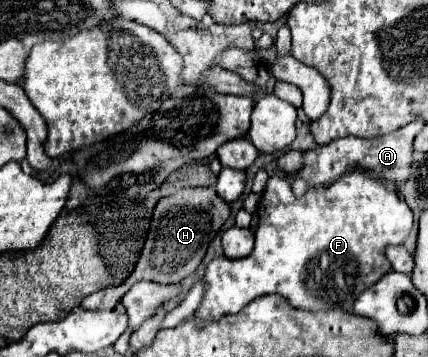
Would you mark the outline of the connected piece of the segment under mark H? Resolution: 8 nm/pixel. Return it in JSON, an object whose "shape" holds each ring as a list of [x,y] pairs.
{"shape":[[[180,188],[172,196],[162,198],[154,208],[148,238],[134,272],[120,286],[90,294],[84,302],[80,302],[80,308],[114,310],[120,298],[140,280],[152,280],[156,284],[178,284],[200,266],[208,244],[212,242],[220,226],[228,220],[228,216],[230,206],[228,202],[220,200],[220,196],[216,196],[214,188]]]}

